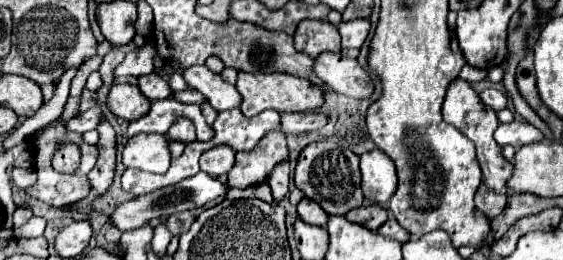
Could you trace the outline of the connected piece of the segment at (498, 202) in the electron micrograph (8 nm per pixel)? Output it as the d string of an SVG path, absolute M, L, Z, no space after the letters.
M480 184L478 192L476 192L476 198L474 198L474 204L488 220L494 220L502 212L502 208L506 204L506 196L494 194L484 184Z

